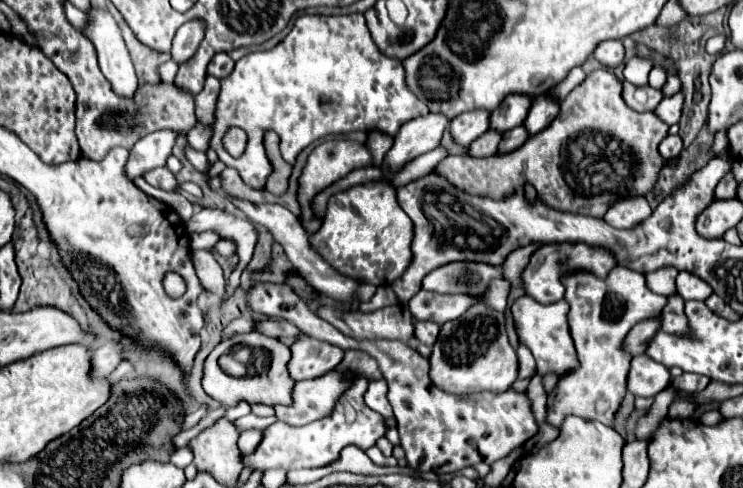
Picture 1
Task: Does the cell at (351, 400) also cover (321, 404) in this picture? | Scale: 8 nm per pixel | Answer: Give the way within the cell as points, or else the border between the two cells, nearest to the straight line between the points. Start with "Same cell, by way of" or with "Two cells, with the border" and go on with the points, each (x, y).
Two cells, with the border (277, 421), (300, 427), (329, 416), (333, 412), (338, 400), (342, 397), (342, 394), (351, 388), (356, 375)

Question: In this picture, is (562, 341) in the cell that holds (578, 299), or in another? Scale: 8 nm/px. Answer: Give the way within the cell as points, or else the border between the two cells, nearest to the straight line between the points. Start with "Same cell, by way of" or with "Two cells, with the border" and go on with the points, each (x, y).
Two cells, with the border (559, 377), (569, 374), (578, 367), (577, 352), (570, 332), (569, 322), (567, 321), (569, 304), (563, 299)

